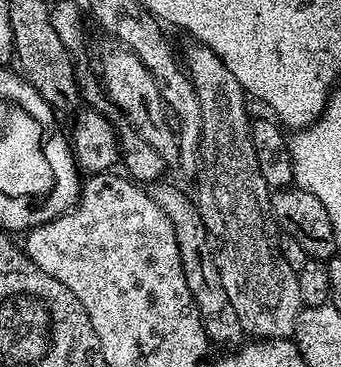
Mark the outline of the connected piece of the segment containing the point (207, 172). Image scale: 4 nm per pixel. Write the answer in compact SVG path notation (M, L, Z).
M191 45L187 51L186 74L191 76L191 83L197 89L197 97L201 101L201 149L199 150L200 183L197 206L201 213L201 221L205 221L205 229L211 238L213 261L217 261L217 269L221 272L221 281L225 284L225 293L229 293L229 302L237 313L237 321L241 321L244 332L256 340L291 339L295 334L295 326L299 313L304 305L301 301L301 289L297 286L297 273L285 261L279 248L281 232L275 215L271 211L272 188L268 187L265 177L261 177L261 169L257 161L257 153L251 140L252 116L247 116L248 96L243 86L229 73L229 69L213 53L213 49L202 45Z

